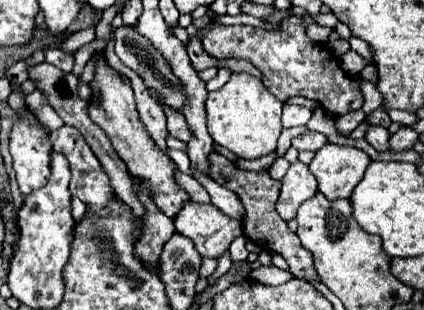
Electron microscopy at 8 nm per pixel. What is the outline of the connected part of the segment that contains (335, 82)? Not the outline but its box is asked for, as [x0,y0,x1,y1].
[202,17,364,115]

